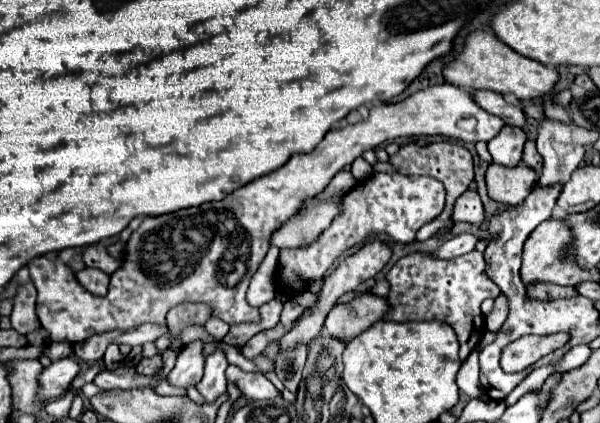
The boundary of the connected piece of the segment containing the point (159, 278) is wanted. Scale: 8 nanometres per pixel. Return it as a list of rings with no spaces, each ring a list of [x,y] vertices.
[[[442,84],[442,86],[428,86],[400,102],[394,104],[378,104],[370,108],[370,116],[358,124],[348,124],[344,128],[334,128],[330,130],[324,140],[308,154],[294,154],[290,156],[288,164],[280,166],[278,170],[256,178],[254,182],[234,190],[230,196],[226,196],[220,202],[206,202],[196,208],[186,208],[178,210],[174,214],[162,214],[162,216],[148,216],[142,220],[140,228],[132,232],[128,244],[126,244],[126,254],[124,254],[124,264],[110,276],[110,288],[106,296],[94,296],[88,294],[76,280],[74,272],[68,268],[68,264],[56,260],[48,260],[44,256],[34,258],[28,262],[30,278],[36,286],[38,298],[36,298],[36,316],[42,322],[42,326],[48,330],[52,342],[68,340],[72,344],[86,340],[92,334],[108,332],[108,330],[130,330],[146,322],[156,322],[164,324],[166,314],[172,306],[178,306],[180,302],[206,302],[212,306],[212,316],[226,320],[228,324],[238,324],[238,322],[256,322],[258,308],[252,308],[246,302],[246,290],[250,284],[252,274],[258,270],[260,262],[264,260],[268,248],[270,248],[270,236],[280,224],[284,224],[294,212],[298,212],[298,206],[306,196],[316,196],[320,194],[328,182],[346,166],[352,164],[362,152],[374,150],[376,146],[396,140],[396,138],[406,138],[406,136],[420,136],[420,134],[442,134],[448,138],[456,138],[462,142],[488,142],[492,140],[504,126],[504,120],[498,116],[492,116],[478,108],[472,100],[472,94],[452,86],[452,84]]]

